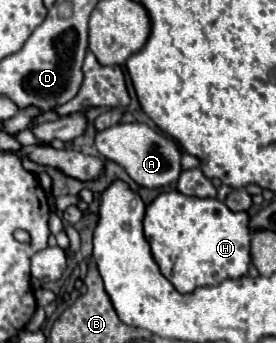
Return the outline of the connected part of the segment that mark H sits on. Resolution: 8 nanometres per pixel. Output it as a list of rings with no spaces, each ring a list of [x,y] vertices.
[[[170,190],[156,196],[146,208],[144,236],[150,242],[160,272],[178,292],[188,294],[198,286],[216,286],[228,278],[248,274],[252,262],[248,220],[250,216],[246,212],[232,212],[216,198],[200,200]]]

